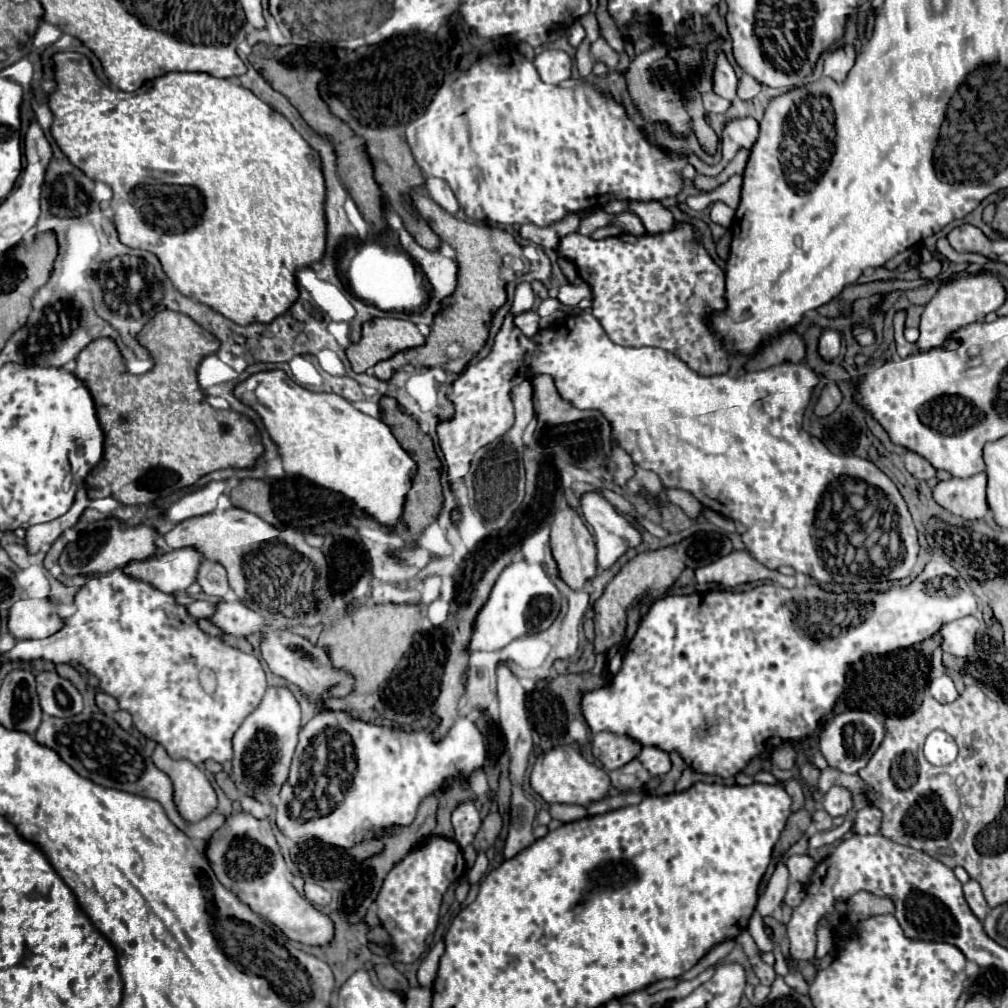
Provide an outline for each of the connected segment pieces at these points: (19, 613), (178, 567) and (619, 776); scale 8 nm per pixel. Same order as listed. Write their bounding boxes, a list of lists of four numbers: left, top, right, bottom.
[[8,599,64,639],[122,547,200,593],[610,759,650,791]]

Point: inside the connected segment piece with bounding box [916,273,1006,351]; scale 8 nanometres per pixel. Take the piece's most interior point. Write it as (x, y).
(956, 304)

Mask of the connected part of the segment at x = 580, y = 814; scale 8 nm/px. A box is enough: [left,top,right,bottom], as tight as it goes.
[550,803,588,823]

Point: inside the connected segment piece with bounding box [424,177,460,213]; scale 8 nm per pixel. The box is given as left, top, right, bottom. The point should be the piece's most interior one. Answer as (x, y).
(437, 189)

